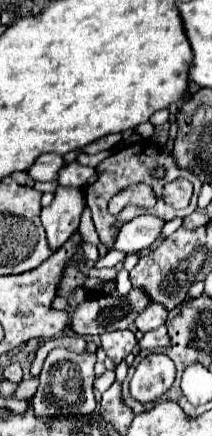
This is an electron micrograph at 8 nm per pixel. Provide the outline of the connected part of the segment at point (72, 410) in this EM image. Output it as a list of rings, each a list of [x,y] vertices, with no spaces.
[[[54,349],[50,351],[50,355],[44,361],[42,373],[40,373],[40,385],[38,391],[34,395],[34,399],[30,401],[30,405],[34,407],[36,415],[50,419],[50,417],[58,417],[58,415],[90,415],[96,409],[96,399],[94,399],[94,363],[96,357],[82,353],[70,353],[66,349]]]

